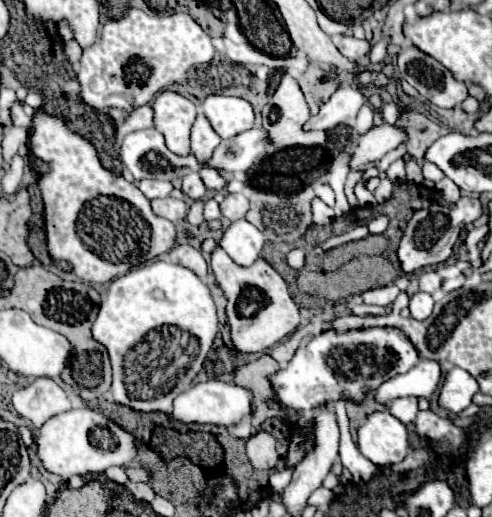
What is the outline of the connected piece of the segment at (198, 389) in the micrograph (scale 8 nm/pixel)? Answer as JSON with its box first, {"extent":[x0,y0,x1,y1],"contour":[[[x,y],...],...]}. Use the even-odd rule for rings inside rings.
{"extent":[172,380,250,426],"contour":[[[206,380],[190,390],[182,392],[176,396],[172,404],[172,414],[174,420],[180,422],[196,422],[196,424],[216,424],[216,426],[232,426],[240,420],[250,418],[250,392],[242,386],[234,386],[230,382],[220,382],[220,380]]]}

